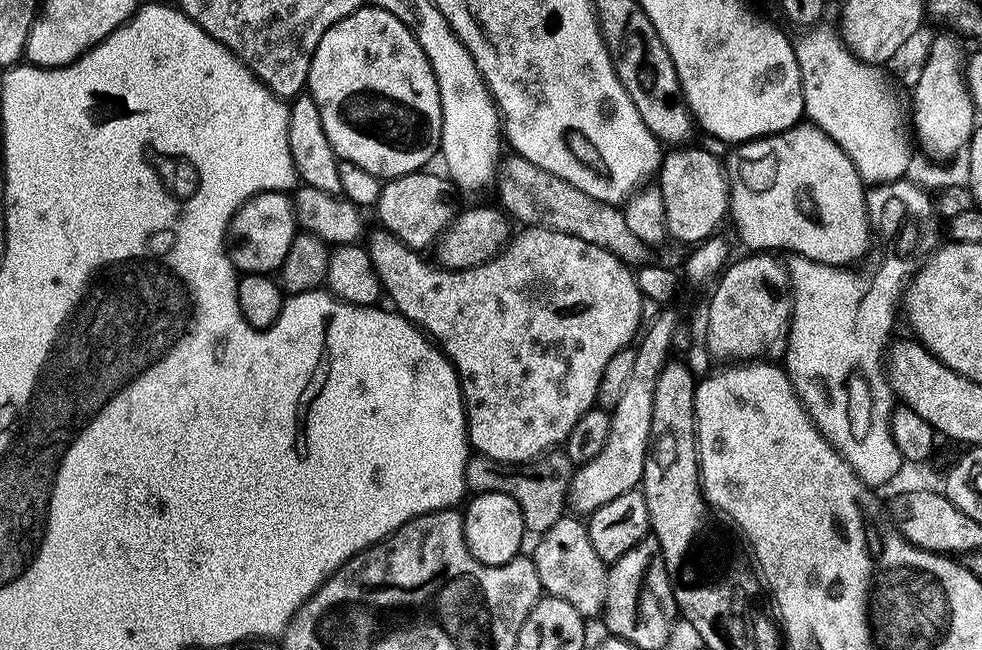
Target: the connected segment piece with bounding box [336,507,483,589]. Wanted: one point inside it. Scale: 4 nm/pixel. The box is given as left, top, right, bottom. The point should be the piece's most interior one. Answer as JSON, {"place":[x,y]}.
{"place":[421,546]}

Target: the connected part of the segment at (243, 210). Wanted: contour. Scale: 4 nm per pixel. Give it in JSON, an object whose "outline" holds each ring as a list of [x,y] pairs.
{"outline":[[[287,191],[259,192],[244,203],[232,215],[226,232],[232,241],[227,241],[226,256],[241,273],[275,273],[282,266],[283,259],[290,251],[291,243],[298,233],[296,215],[292,209],[292,197]]]}

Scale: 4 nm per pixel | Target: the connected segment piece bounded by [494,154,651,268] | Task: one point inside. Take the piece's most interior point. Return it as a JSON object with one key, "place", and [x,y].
{"place":[537,198]}

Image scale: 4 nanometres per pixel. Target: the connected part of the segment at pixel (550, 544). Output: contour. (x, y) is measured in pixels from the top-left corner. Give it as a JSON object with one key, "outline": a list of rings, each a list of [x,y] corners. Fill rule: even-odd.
{"outline":[[[565,514],[558,522],[539,533],[537,540],[540,541],[536,549],[531,549],[530,555],[538,570],[541,589],[549,596],[570,602],[570,606],[574,606],[574,610],[578,610],[585,618],[599,617],[604,607],[606,565],[602,558],[598,558],[594,546],[590,546],[587,523],[575,515]]]}

